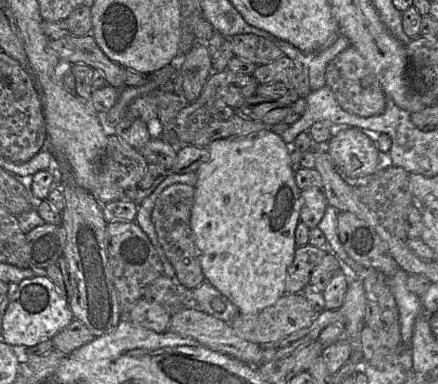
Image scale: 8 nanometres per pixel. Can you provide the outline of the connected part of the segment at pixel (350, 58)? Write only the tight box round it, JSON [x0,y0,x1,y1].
[326,45,386,117]

